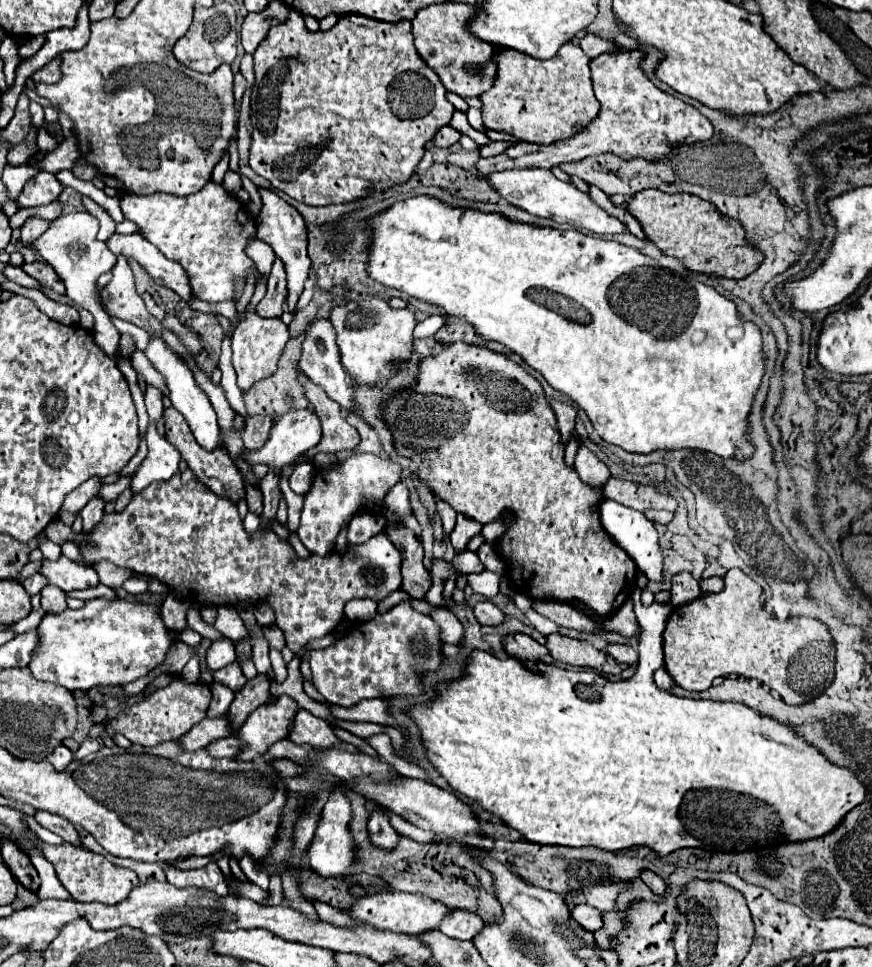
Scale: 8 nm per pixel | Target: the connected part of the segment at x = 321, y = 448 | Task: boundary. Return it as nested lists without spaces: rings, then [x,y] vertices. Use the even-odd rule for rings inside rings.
[[[300,370],[298,380],[304,388],[304,394],[308,398],[308,402],[314,406],[316,416],[322,422],[322,440],[320,444],[304,453],[304,458],[312,459],[319,452],[332,452],[336,454],[336,450],[344,450],[344,448],[354,448],[358,444],[358,432],[354,426],[350,426],[346,422],[346,416],[342,412],[342,408],[328,398],[328,394],[324,390],[320,390],[320,386],[312,384],[304,372]]]

